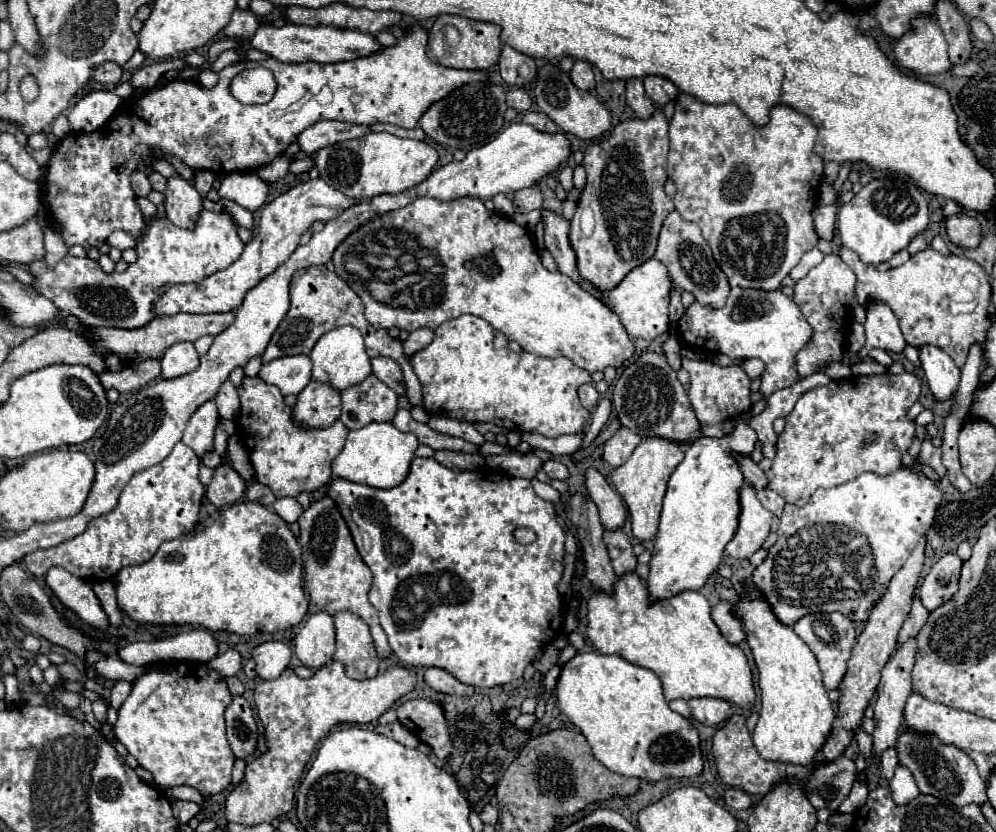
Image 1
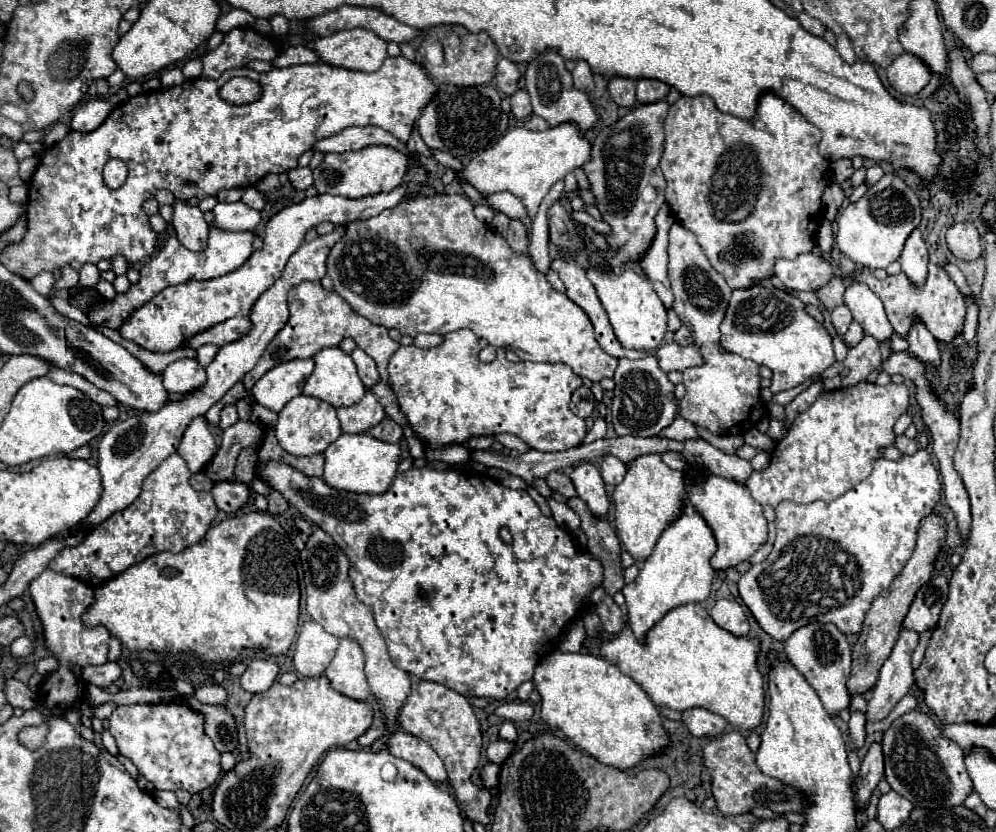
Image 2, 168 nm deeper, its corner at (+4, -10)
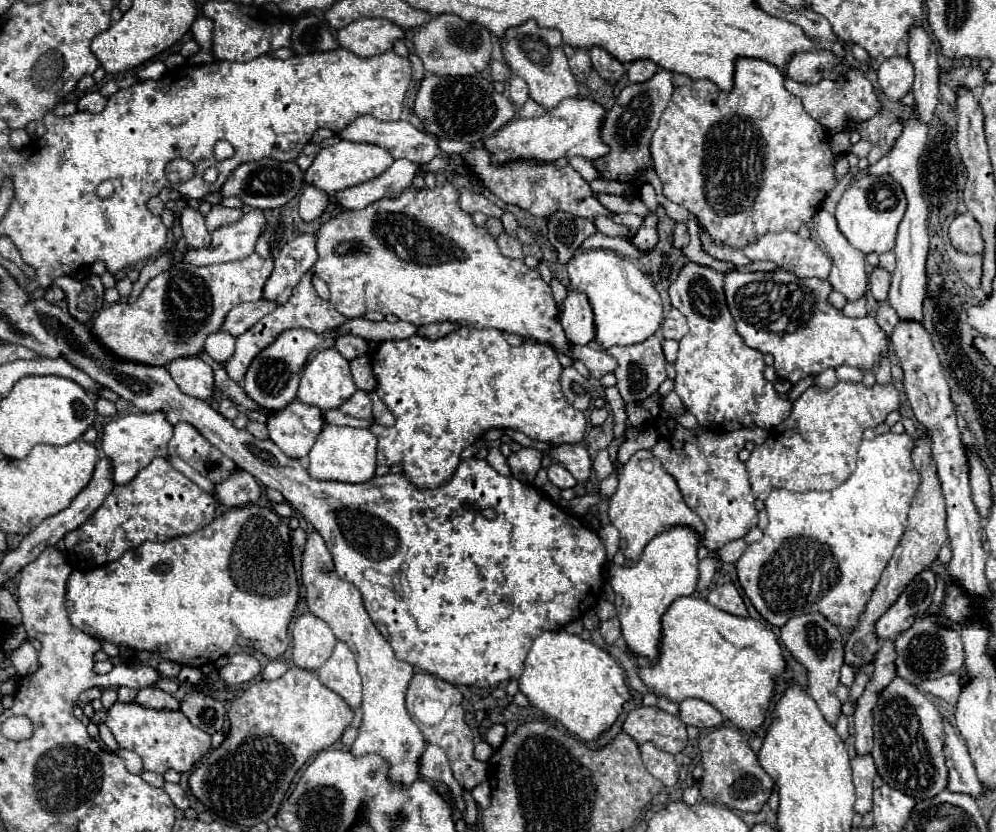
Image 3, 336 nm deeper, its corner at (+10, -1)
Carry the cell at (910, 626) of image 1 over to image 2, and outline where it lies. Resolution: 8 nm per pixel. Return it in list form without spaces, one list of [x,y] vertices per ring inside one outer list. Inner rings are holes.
[[[903,630],[899,640],[885,660],[879,680],[873,688],[873,698],[867,704],[867,720],[883,720],[893,710],[893,706],[909,692],[913,686],[911,654],[919,644],[919,634],[913,630]]]

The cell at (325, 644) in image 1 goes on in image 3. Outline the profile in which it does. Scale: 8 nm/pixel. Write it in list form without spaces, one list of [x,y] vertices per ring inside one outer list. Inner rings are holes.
[[[301,615],[293,625],[293,661],[297,667],[317,671],[329,657],[337,643],[331,627],[315,617]]]

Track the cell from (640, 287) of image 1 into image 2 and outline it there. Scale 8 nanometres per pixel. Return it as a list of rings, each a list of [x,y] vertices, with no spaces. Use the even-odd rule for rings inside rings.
[[[589,268],[587,276],[597,290],[597,296],[609,316],[609,322],[615,330],[617,340],[621,340],[625,348],[651,352],[657,346],[661,346],[661,340],[667,334],[667,308],[659,300],[647,276],[641,276],[631,268],[623,272],[601,272],[601,270]]]

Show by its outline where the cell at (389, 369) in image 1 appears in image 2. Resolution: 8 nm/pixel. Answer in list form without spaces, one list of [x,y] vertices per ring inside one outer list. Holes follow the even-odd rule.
[[[355,348],[353,354],[351,354],[351,358],[353,358],[353,362],[355,362],[357,370],[359,370],[359,378],[363,380],[363,384],[365,384],[367,390],[371,390],[375,384],[381,382],[377,366],[375,366],[375,360],[371,356],[367,356],[361,348]]]

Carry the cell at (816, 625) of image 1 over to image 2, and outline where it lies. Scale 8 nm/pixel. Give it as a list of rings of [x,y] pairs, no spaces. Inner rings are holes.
[[[811,622],[811,624],[799,628],[785,640],[785,654],[791,660],[791,664],[817,690],[817,694],[829,714],[837,714],[839,710],[849,706],[851,700],[849,700],[845,682],[849,678],[849,668],[851,668],[851,648],[849,648],[845,634],[839,632],[839,628],[835,624]]]

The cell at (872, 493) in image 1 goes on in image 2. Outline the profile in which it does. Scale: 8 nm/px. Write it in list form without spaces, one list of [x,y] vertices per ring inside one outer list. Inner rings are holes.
[[[919,448],[913,456],[903,456],[897,462],[875,460],[871,476],[831,502],[779,504],[773,552],[739,578],[741,600],[777,642],[785,642],[795,630],[811,622],[833,622],[843,634],[859,634],[873,600],[889,588],[913,554],[921,520],[933,514],[941,490],[931,454]],[[821,540],[857,556],[859,578],[855,582],[851,582],[853,568],[819,556]]]

